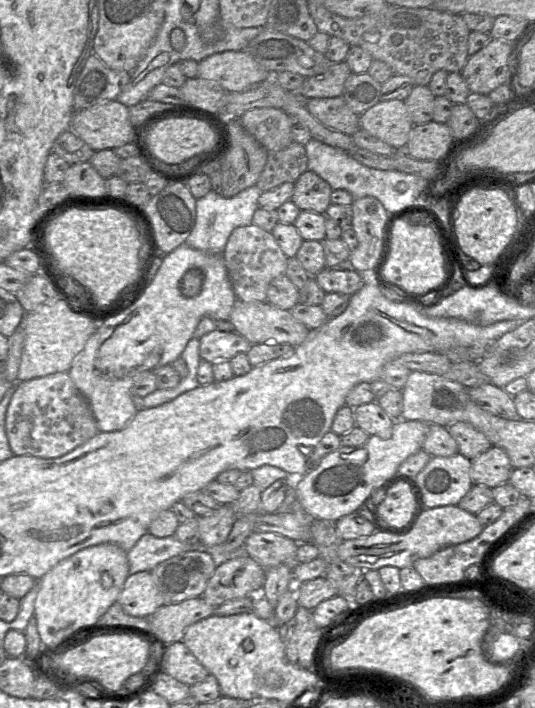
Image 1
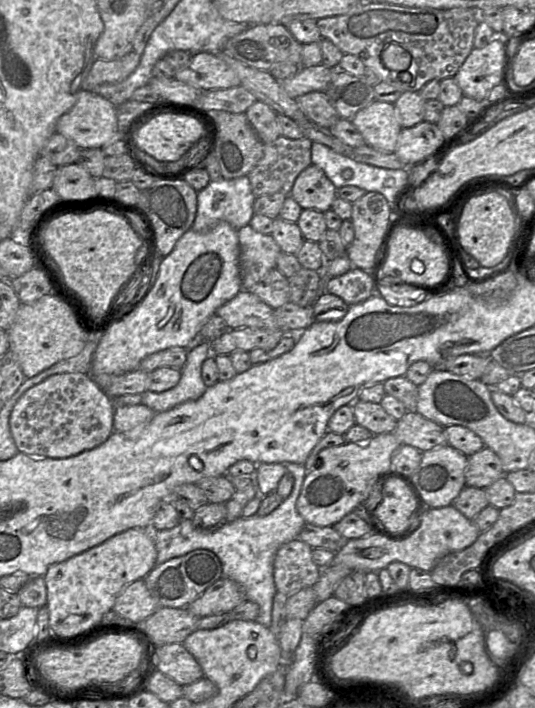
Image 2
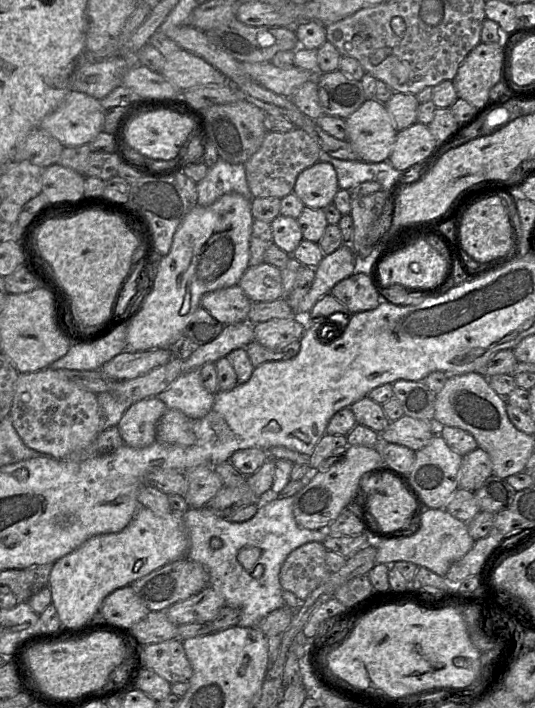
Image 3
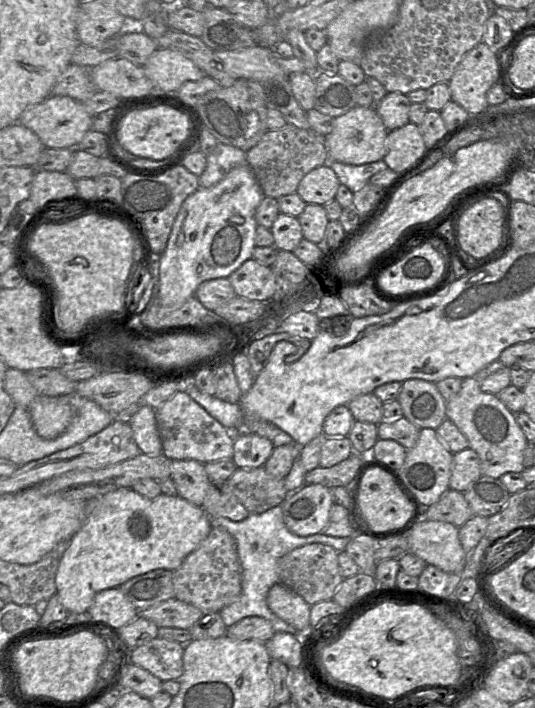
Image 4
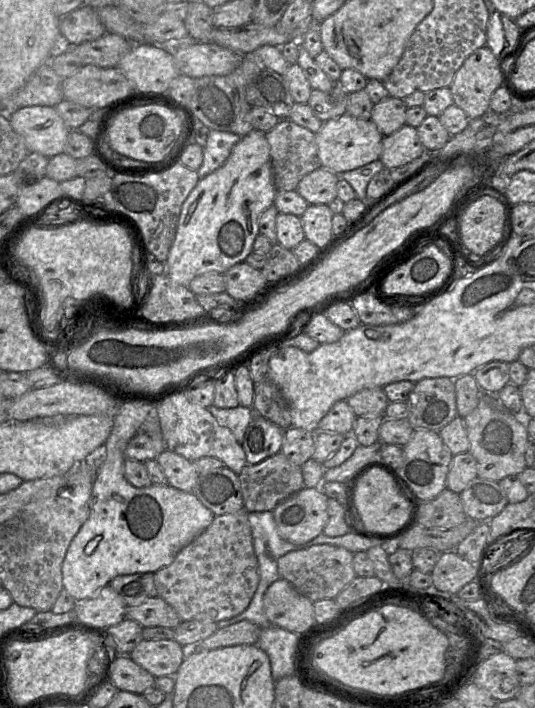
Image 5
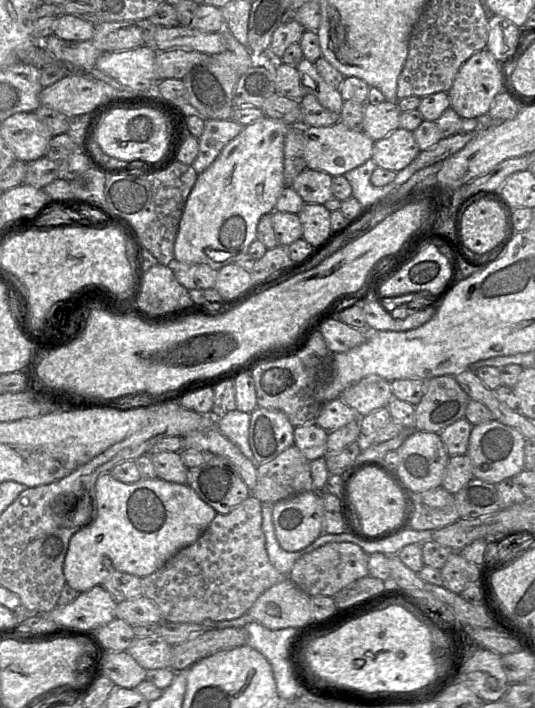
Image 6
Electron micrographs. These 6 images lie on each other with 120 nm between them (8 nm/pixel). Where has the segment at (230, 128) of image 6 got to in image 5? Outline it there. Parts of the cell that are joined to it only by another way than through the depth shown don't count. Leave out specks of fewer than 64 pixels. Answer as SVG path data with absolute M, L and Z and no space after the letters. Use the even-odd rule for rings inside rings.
M210 130L207 143L203 147L203 163L197 170L199 180L220 168L241 138L234 133Z

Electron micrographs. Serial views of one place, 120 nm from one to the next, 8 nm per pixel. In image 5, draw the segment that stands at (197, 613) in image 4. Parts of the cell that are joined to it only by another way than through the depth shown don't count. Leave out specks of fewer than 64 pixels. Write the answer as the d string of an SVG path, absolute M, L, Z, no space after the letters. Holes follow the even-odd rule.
M162 598L145 600L138 606L127 607L126 617L144 627L165 627L175 629L182 620L176 611Z

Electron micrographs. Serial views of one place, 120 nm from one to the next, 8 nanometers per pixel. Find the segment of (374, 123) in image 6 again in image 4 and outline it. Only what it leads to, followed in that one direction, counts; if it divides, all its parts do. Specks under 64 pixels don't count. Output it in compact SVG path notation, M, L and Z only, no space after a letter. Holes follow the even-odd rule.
M388 92L375 108L388 131L403 127L409 120L411 102L407 94Z

